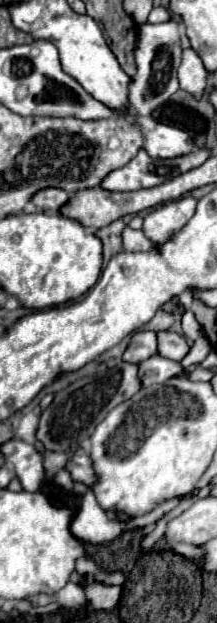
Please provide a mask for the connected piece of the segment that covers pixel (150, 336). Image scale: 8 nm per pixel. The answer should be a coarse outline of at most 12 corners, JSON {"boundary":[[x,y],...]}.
{"boundary":[[139,331],[123,361],[141,363],[157,355],[157,335]]}

